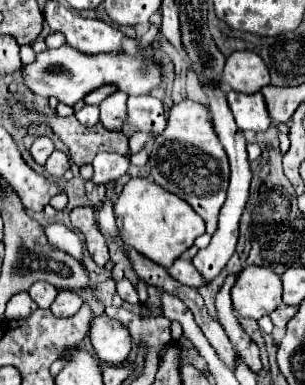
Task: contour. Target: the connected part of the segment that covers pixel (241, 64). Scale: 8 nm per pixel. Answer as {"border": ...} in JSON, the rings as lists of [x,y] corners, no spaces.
{"border":[[[235,51],[227,57],[221,83],[239,93],[257,93],[269,85],[269,69],[257,53]]]}

